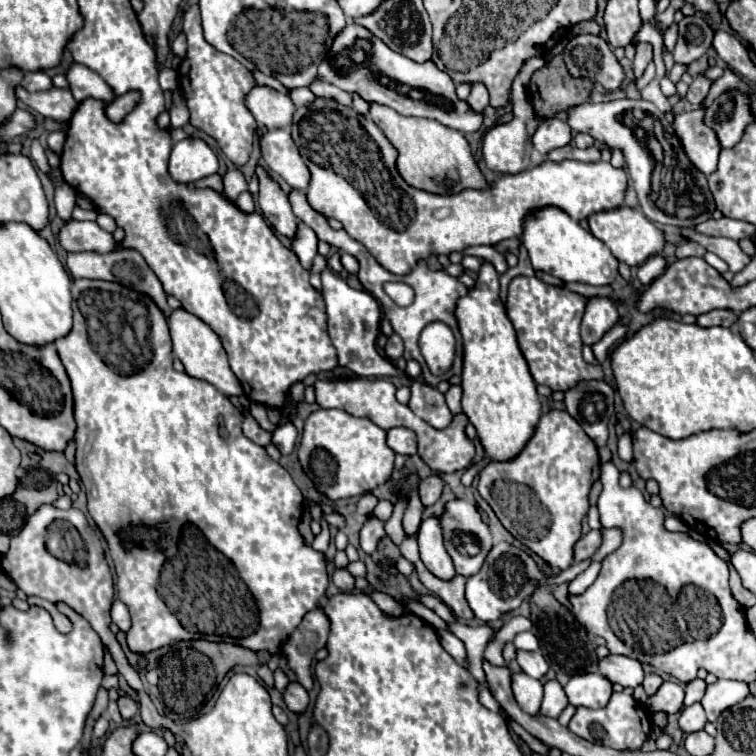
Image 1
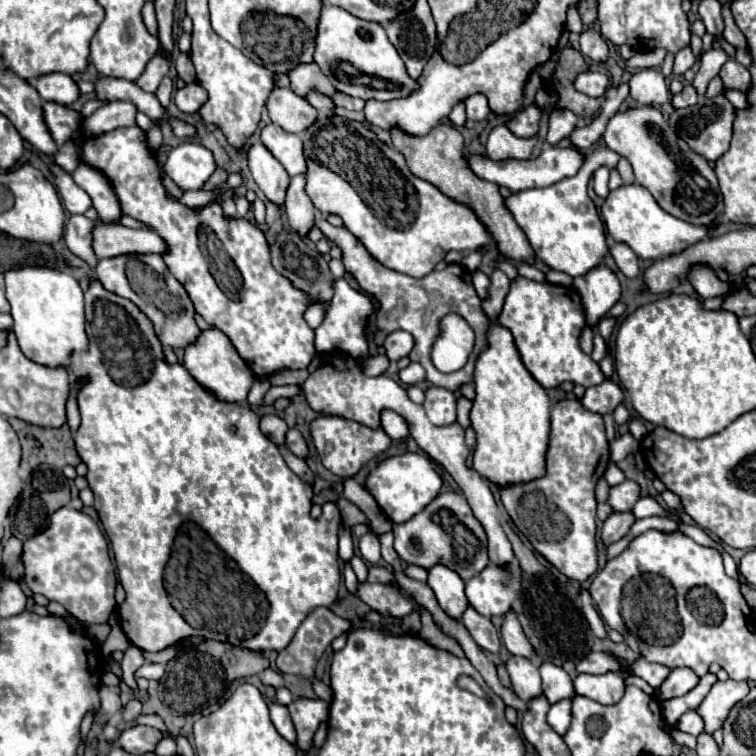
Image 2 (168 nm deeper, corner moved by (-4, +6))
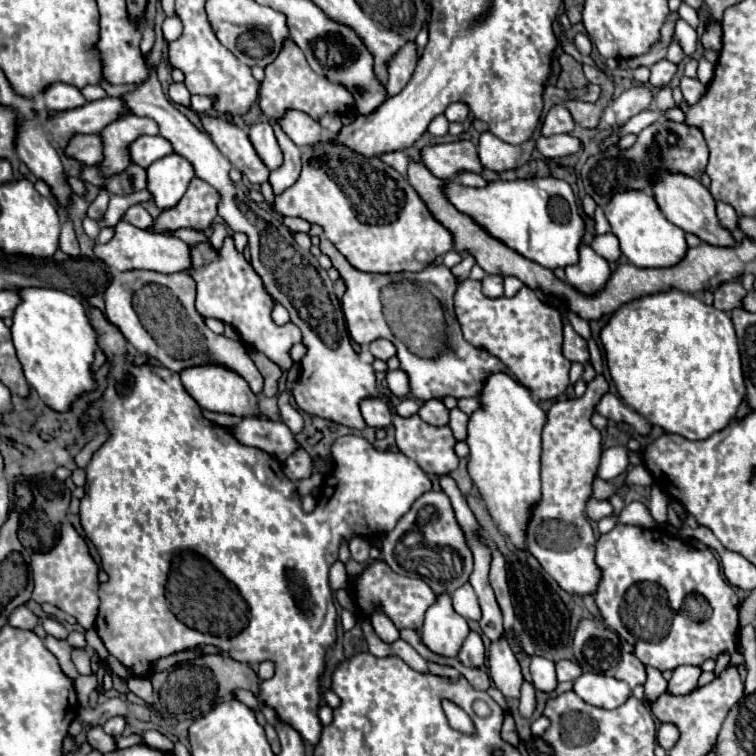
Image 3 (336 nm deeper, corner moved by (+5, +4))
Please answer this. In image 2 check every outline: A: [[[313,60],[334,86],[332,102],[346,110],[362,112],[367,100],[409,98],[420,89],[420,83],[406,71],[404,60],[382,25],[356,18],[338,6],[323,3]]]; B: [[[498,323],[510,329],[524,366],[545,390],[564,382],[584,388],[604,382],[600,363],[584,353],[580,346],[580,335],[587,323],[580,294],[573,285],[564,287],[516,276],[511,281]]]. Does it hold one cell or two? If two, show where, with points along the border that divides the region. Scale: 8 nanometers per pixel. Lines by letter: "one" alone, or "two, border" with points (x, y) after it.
A: two, border (335, 91), (343, 91), (365, 100)
B: one

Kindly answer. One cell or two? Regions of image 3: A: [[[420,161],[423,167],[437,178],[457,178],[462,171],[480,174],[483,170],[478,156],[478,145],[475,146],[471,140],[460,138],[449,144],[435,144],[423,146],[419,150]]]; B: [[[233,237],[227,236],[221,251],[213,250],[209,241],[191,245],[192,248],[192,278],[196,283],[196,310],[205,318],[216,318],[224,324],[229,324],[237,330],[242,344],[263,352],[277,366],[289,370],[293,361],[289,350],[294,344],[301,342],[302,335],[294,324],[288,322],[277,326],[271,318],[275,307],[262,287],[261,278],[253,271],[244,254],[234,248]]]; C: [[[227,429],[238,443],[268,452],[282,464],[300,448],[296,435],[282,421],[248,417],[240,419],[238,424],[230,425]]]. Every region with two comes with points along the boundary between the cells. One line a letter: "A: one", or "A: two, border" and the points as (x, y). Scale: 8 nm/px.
A: one
B: one
C: one

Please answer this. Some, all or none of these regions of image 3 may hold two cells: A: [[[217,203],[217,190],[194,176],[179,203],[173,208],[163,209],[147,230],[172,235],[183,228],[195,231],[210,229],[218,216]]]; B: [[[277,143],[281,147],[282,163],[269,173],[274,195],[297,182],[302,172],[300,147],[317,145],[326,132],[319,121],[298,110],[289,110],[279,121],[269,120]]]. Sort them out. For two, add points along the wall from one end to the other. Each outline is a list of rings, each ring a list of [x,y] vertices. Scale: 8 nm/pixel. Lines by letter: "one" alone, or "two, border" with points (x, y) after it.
A: one
B: two, border (278, 121), (277, 123), (282, 131), (294, 143), (300, 146)

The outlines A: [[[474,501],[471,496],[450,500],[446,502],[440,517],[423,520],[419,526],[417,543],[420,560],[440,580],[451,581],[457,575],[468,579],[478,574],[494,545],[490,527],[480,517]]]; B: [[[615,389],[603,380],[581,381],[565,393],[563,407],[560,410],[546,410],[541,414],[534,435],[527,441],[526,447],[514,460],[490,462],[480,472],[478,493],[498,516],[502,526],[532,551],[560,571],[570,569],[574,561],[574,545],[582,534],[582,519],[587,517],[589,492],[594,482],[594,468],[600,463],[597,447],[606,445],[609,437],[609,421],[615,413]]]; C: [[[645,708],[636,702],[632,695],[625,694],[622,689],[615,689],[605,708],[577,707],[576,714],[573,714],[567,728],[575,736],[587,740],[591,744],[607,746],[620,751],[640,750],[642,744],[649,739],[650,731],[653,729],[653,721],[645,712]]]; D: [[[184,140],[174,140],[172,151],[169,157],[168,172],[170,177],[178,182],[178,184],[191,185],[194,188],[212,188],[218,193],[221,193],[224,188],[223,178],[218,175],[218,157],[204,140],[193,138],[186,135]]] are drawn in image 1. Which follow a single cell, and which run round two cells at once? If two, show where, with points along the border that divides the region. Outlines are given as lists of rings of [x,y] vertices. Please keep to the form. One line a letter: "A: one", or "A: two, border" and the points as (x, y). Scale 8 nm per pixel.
A: two, border (439, 517), (443, 546), (457, 574)
B: two, border (563, 406), (580, 426), (596, 445)
C: one
D: two, border (217, 173), (198, 179), (190, 184)

